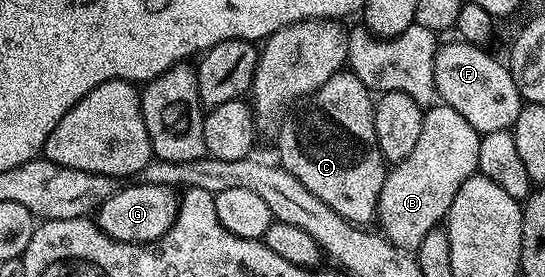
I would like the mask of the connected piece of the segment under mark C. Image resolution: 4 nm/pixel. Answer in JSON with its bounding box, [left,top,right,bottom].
[278,72,386,224]

